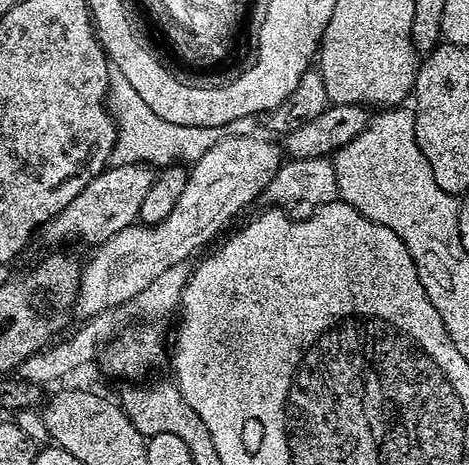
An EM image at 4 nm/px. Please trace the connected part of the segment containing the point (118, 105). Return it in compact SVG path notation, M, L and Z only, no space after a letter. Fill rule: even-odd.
M116 70L109 74L107 107L117 121L117 137L111 155L113 164L167 166L175 161L192 162L203 158L203 154L207 154L207 150L211 150L211 146L215 146L223 136L251 136L259 128L256 116L235 118L235 122L227 122L223 126L175 126L175 122L159 118L159 114L155 114L139 94L135 94L127 78Z

